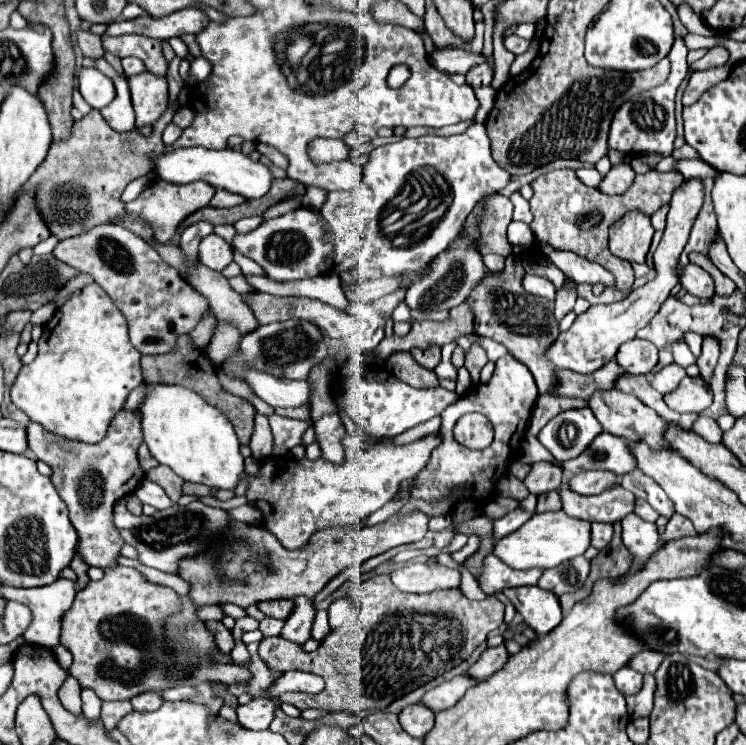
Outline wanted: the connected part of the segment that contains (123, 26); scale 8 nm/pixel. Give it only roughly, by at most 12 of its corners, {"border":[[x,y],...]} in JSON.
{"border":[[201,8],[163,18],[117,20],[105,36],[143,34],[169,40],[199,34],[209,18]]}

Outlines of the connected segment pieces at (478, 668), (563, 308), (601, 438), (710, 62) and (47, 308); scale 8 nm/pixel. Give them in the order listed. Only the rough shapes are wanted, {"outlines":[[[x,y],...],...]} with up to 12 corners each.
{"outlines":[[[505,646],[487,648],[465,672],[473,680],[487,680],[507,662]],[[569,278],[557,290],[555,318],[561,320],[573,310],[577,282]],[[603,430],[581,456],[561,462],[563,472],[635,470],[625,440]],[[717,46],[689,66],[693,70],[717,68]],[[43,304],[33,312],[31,324],[47,324],[55,314],[55,304]]]}

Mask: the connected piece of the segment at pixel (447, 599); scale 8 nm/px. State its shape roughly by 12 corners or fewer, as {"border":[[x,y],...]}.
{"border":[[359,582],[355,618],[315,652],[283,636],[259,656],[321,694],[279,702],[385,710],[455,668],[503,622],[493,596]]}

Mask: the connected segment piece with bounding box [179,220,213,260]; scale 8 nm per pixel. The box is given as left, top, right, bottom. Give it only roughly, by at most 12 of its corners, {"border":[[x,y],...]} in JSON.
{"border":[[207,220],[183,230],[179,244],[189,260],[197,260],[197,246],[213,224]]}

